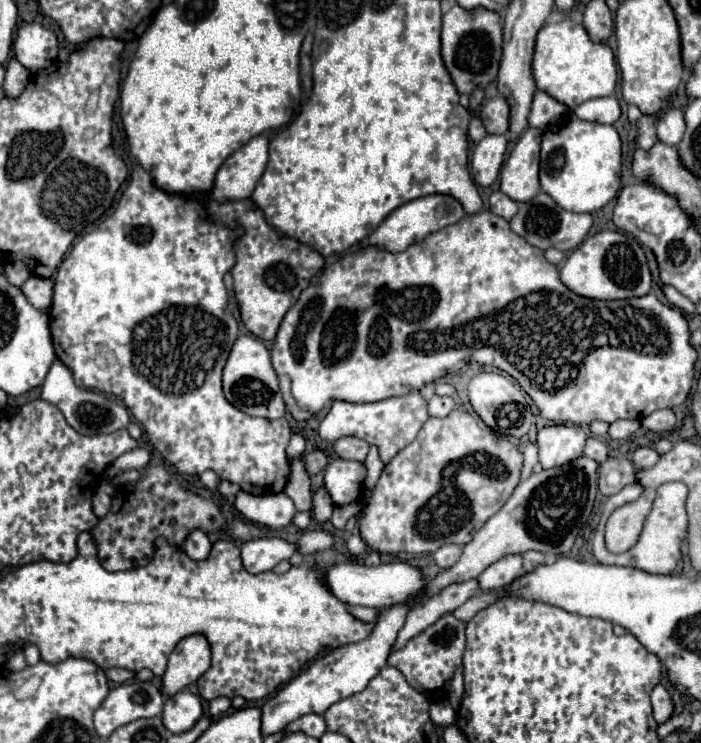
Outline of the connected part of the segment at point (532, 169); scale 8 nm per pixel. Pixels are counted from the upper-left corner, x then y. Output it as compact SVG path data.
M526 128L500 172L500 190L514 202L528 202L540 190L540 136L538 128Z

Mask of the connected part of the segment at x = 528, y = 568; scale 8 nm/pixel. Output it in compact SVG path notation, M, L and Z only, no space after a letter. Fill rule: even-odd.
M524 552L522 558L524 558L524 572L532 572L534 568L544 564L544 554L540 552Z

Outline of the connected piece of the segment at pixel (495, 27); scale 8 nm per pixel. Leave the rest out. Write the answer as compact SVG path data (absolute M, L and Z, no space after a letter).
M454 4L442 16L442 60L444 66L460 94L470 94L472 90L486 88L496 80L502 56L502 26L500 14L488 10L468 12Z

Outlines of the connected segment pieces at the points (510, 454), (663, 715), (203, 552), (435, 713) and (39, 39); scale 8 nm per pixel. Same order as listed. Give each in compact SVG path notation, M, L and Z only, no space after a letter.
M452 410L444 418L428 418L416 440L402 448L382 470L372 498L360 518L360 538L378 552L418 552L434 554L444 544L464 546L490 516L494 516L512 496L520 482L522 452L508 440L498 440L484 430L464 410Z
M656 684L652 694L650 694L650 700L652 700L652 710L654 710L654 720L658 724L666 722L670 716L672 716L672 700L670 700L670 694L666 692L666 688L662 684Z
M192 532L192 536L188 536L188 540L184 542L184 552L192 558L192 560L206 560L210 554L210 540L204 532Z
M436 700L430 704L430 718L438 724L438 726L450 726L456 720L456 712L450 706L450 702L444 700Z
M22 22L16 30L14 58L18 58L28 70L36 72L52 64L58 56L56 34L36 22Z

